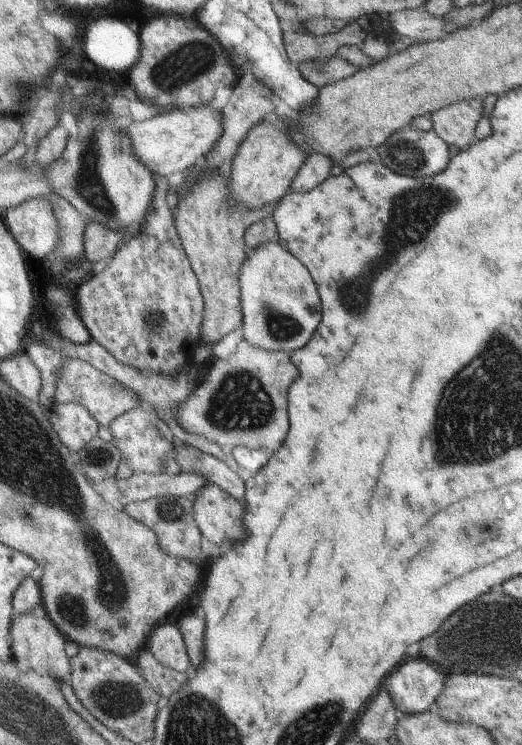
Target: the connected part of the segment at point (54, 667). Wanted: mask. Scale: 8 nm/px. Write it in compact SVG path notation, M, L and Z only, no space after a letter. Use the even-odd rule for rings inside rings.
M40 605L35 611L17 613L11 628L15 658L21 660L23 669L34 670L53 676L60 682L69 680L73 671L71 657L66 652L68 638L53 621L45 605Z

